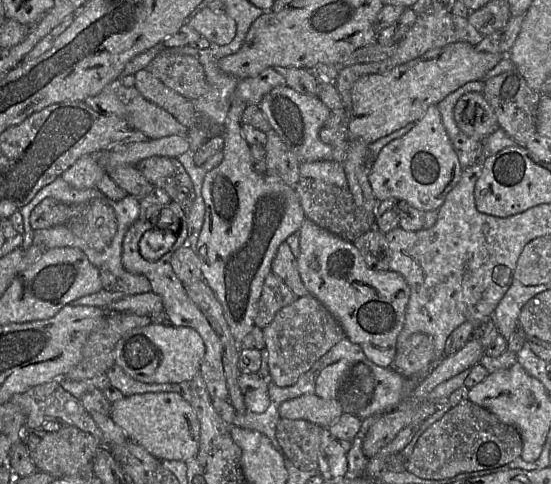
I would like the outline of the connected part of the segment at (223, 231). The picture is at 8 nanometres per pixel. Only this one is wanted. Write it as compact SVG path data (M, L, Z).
M232 96L222 135L224 139L223 160L219 166L206 174L203 181L202 198L205 203L205 217L195 248L201 264L202 279L215 293L223 308L223 314L232 336L239 345L255 326L264 280L272 272L272 262L279 246L290 235L299 231L306 219L295 187L254 170L251 146L244 139L241 129L241 116L246 107L247 105L242 100Z

